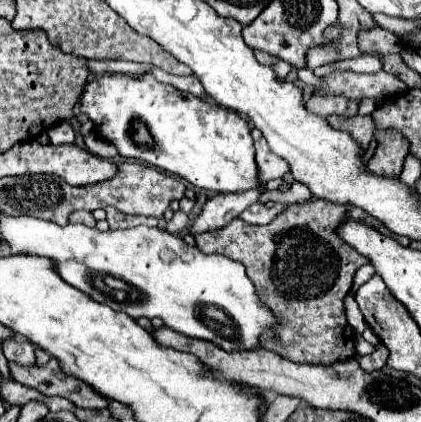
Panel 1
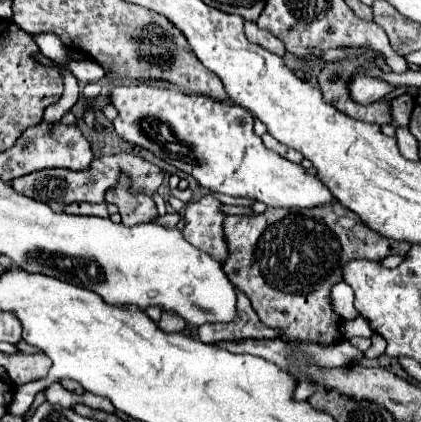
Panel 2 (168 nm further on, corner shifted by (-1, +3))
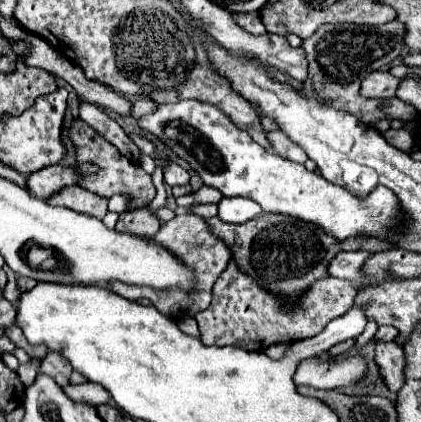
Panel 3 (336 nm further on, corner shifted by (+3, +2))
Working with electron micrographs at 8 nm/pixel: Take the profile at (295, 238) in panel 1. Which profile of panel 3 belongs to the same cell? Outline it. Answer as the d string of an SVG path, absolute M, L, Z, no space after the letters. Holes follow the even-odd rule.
M260 213L258 217L242 225L224 223L218 217L208 219L208 223L214 235L218 235L232 251L232 259L236 261L238 269L244 275L252 277L268 293L278 297L284 303L286 311L296 311L306 291L316 281L326 279L330 259L334 259L334 255L338 255L340 251L366 249L370 253L378 253L378 251L390 251L394 247L386 239L372 239L372 237L360 237L360 235L338 241L314 223L306 223L302 219L276 215L276 213Z

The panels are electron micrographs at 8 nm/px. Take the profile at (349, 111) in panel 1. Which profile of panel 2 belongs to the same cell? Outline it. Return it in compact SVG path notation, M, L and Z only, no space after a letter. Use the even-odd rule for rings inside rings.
M356 74L350 82L350 96L358 102L358 104L370 104L376 100L386 98L392 90L392 84L388 84L386 80L374 78L374 76L366 76L366 74Z

